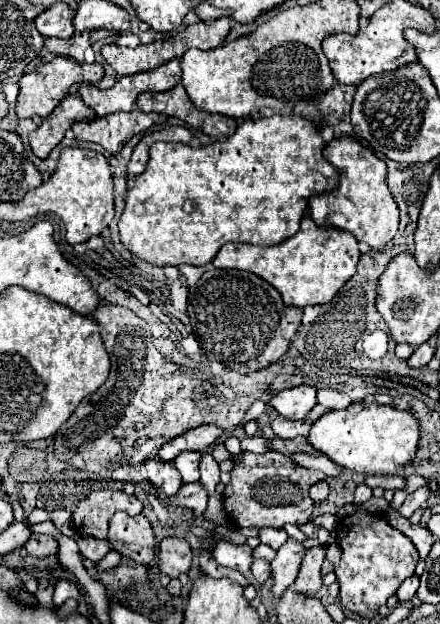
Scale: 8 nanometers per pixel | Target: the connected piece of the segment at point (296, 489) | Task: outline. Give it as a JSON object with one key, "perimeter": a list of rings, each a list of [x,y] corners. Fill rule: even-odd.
{"perimeter":[[[243,451],[235,459],[231,480],[223,493],[223,501],[227,517],[237,527],[281,529],[287,523],[303,525],[311,519],[313,501],[309,499],[309,487],[325,479],[323,471],[299,467],[289,457],[283,457],[281,453],[273,453],[273,457],[267,453],[257,457],[255,453]]]}

